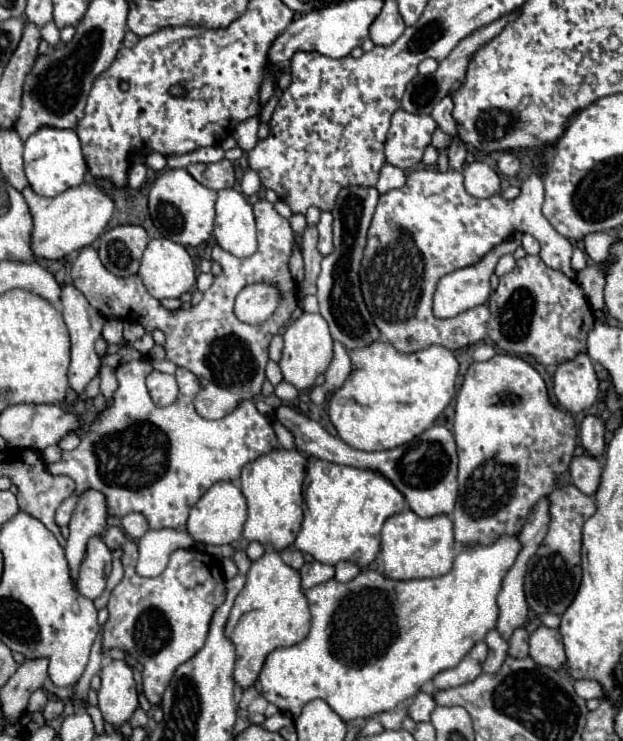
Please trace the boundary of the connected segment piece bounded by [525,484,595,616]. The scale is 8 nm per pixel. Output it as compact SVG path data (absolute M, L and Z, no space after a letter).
M573 484L555 488L549 494L549 500L551 500L551 524L541 548L537 548L535 556L527 564L525 598L535 614L553 612L561 616L563 610L567 610L567 606L575 598L581 584L581 530L585 520L595 514L595 500L583 494Z

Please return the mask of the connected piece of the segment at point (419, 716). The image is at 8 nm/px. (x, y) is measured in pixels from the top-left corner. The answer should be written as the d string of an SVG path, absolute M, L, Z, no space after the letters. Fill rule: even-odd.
M419 692L417 698L413 700L413 704L409 706L409 716L415 720L415 722L429 722L431 718L431 712L435 708L435 700L431 694L425 694L425 692Z

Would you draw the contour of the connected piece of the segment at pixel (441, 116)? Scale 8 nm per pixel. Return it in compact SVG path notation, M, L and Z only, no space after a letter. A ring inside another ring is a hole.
M445 96L431 112L431 118L439 124L439 128L457 128L453 116L451 116L451 110L453 110L453 100L449 96Z

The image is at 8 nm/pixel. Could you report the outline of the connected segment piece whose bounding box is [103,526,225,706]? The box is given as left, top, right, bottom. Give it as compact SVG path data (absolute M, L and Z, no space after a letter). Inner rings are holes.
M109 526L103 540L111 552L123 550L121 564L125 568L123 580L113 588L107 602L109 618L103 626L103 648L119 648L143 664L143 694L157 706L177 666L203 648L213 612L225 600L225 578L219 562L199 550L175 550L163 574L143 578L135 572L137 544L121 528Z

